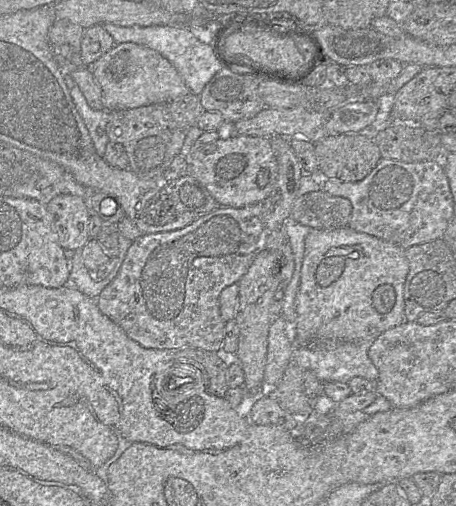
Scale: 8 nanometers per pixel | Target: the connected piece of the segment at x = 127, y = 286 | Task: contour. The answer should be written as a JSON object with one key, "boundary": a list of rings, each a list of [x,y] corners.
{"boundary":[[[256,203],[242,208],[218,206],[213,211],[199,215],[191,224],[186,227],[169,232],[154,234],[143,234],[132,242],[128,249],[121,269],[114,280],[105,287],[96,298],[96,304],[100,312],[106,315],[115,324],[120,326],[125,333],[142,347],[148,349],[183,349],[194,348],[205,351],[222,353],[223,339],[225,336],[225,321],[220,314],[219,296],[224,288],[238,283],[247,272],[256,253],[261,248],[262,240],[265,237],[265,224],[263,221],[263,206]]]}

